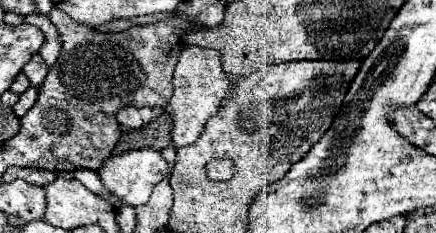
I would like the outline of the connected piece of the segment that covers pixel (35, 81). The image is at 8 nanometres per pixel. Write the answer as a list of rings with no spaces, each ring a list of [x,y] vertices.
[[[39,54],[33,56],[33,58],[25,64],[23,74],[29,78],[31,86],[39,86],[39,84],[45,80],[45,76],[47,76],[47,66],[45,66],[43,58],[41,58]]]

